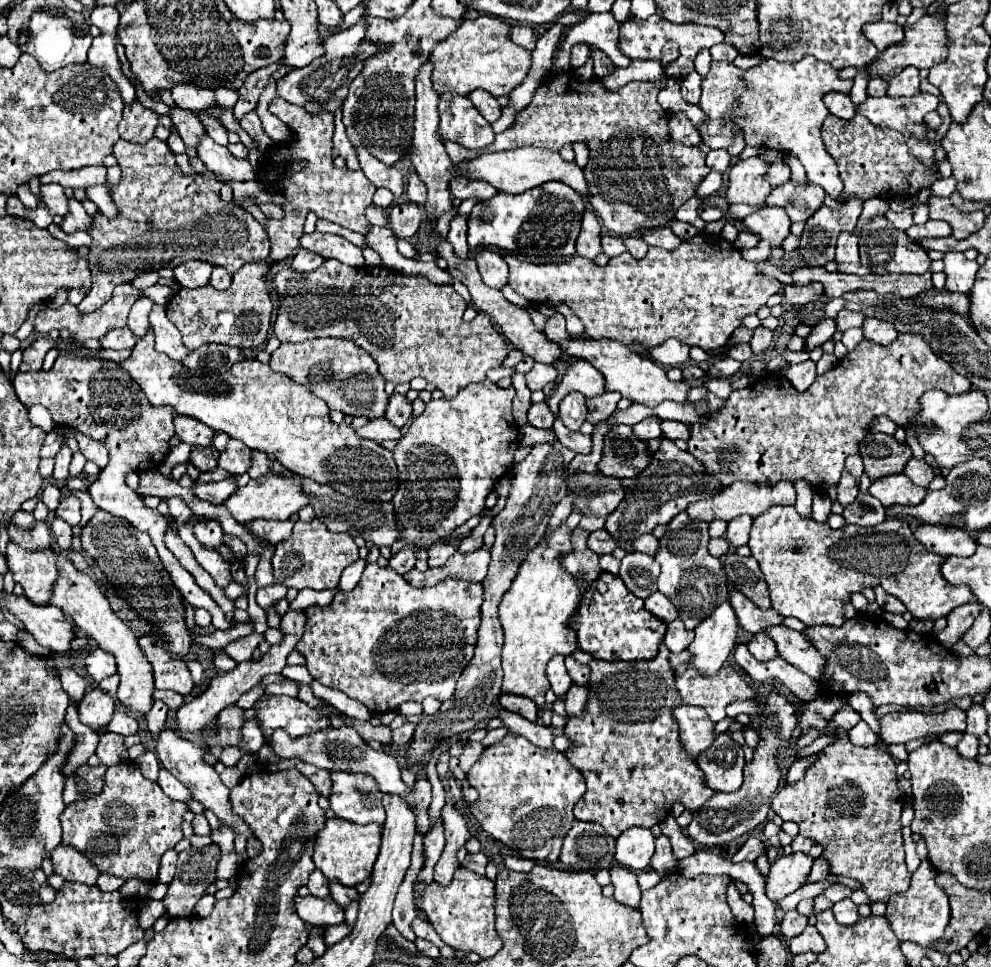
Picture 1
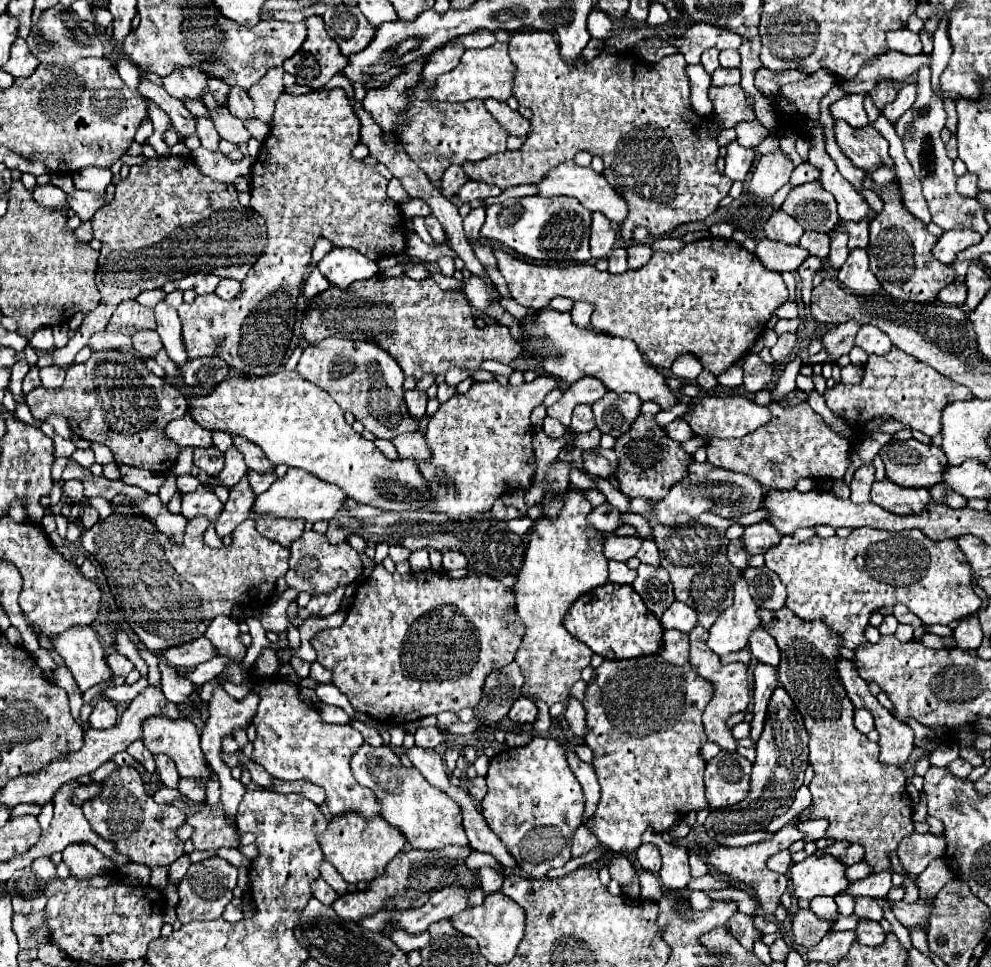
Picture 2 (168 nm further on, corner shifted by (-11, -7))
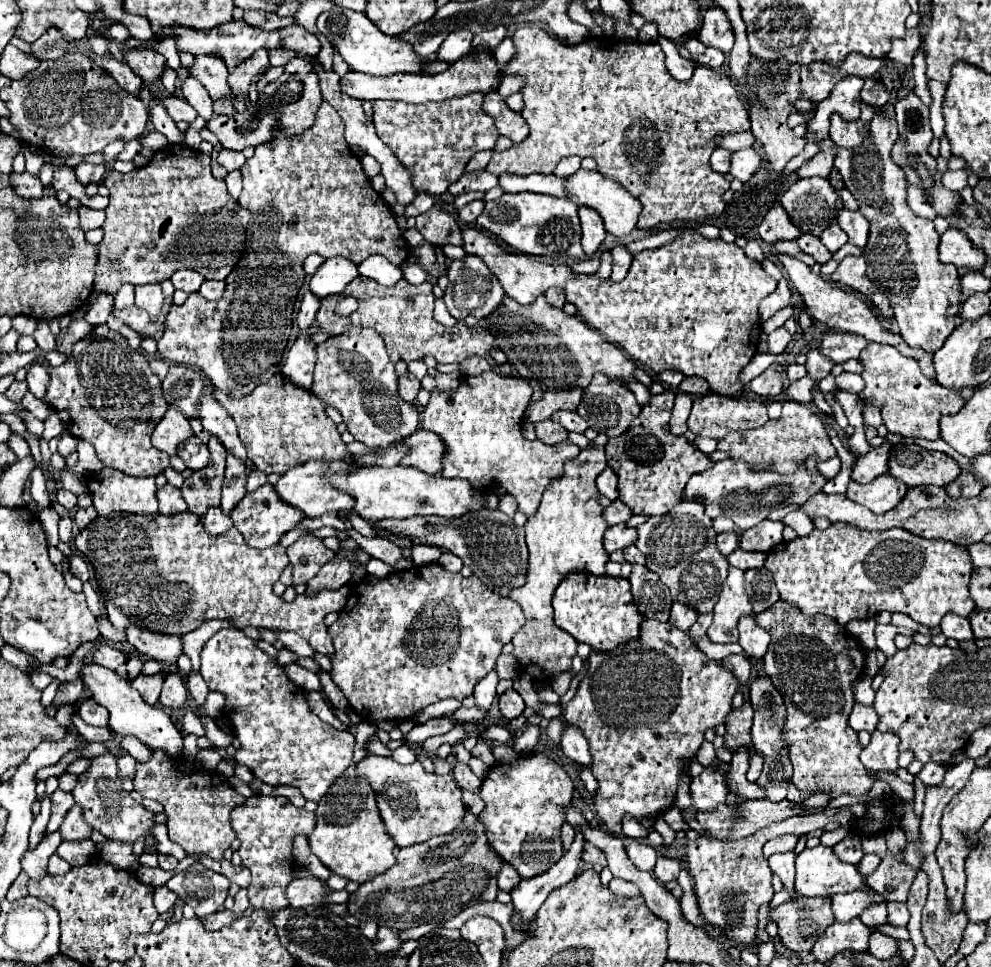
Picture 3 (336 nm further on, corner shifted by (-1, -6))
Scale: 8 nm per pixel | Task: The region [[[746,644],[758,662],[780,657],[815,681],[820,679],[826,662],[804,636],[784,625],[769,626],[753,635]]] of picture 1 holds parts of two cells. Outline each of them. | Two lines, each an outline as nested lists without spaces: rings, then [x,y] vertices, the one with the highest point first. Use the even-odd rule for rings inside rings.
[[[784,625],[769,626],[762,632],[775,642],[778,657],[782,661],[801,670],[815,681],[820,679],[825,658],[821,657],[818,650],[813,649],[804,636]]]
[[[762,631],[753,635],[746,644],[751,651],[751,655],[758,662],[773,661],[775,658],[778,658],[778,650],[775,642],[769,639],[769,636]]]

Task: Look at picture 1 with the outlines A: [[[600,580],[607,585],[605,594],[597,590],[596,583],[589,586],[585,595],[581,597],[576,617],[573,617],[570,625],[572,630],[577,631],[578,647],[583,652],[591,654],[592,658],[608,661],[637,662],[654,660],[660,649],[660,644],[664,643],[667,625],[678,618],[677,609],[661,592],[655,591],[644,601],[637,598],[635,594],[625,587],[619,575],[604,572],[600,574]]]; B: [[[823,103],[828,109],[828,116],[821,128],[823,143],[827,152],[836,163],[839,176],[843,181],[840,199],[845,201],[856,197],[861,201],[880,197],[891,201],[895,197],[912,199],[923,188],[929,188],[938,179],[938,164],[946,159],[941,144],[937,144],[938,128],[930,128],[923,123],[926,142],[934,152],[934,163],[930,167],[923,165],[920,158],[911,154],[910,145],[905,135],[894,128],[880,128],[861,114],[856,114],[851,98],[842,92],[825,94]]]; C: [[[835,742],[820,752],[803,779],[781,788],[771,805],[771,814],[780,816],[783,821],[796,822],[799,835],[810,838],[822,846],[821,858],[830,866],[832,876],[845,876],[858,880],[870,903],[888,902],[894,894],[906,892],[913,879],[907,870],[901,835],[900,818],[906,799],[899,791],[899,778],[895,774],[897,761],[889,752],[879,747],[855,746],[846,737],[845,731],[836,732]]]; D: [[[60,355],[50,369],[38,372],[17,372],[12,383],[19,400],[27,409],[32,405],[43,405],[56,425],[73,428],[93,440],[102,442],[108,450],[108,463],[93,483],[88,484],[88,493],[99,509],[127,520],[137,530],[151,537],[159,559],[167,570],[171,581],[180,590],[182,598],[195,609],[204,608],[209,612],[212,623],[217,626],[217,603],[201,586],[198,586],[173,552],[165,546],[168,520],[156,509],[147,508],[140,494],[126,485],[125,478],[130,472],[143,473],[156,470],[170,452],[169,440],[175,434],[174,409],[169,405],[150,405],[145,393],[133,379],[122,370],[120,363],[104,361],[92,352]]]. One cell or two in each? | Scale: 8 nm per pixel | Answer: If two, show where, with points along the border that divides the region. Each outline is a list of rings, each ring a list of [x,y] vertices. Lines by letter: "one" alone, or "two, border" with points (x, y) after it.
A: two, border (644, 601), (644, 607), (648, 611), (667, 623)
B: two, border (829, 113), (843, 119), (849, 119), (856, 114)
C: one
D: one

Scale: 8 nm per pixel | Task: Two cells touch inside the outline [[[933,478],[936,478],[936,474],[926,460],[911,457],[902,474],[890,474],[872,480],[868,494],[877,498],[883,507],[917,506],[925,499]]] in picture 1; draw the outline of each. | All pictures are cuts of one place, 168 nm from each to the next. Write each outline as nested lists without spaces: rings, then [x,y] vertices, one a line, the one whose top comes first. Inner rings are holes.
[[[911,457],[906,462],[905,469],[903,469],[903,475],[909,478],[909,481],[916,484],[916,486],[922,486],[927,489],[933,478],[936,478],[934,470],[927,464],[926,460],[917,460],[917,458]]]
[[[890,474],[872,480],[868,494],[877,498],[883,507],[903,505],[917,506],[925,499],[928,489],[916,486],[902,474]]]

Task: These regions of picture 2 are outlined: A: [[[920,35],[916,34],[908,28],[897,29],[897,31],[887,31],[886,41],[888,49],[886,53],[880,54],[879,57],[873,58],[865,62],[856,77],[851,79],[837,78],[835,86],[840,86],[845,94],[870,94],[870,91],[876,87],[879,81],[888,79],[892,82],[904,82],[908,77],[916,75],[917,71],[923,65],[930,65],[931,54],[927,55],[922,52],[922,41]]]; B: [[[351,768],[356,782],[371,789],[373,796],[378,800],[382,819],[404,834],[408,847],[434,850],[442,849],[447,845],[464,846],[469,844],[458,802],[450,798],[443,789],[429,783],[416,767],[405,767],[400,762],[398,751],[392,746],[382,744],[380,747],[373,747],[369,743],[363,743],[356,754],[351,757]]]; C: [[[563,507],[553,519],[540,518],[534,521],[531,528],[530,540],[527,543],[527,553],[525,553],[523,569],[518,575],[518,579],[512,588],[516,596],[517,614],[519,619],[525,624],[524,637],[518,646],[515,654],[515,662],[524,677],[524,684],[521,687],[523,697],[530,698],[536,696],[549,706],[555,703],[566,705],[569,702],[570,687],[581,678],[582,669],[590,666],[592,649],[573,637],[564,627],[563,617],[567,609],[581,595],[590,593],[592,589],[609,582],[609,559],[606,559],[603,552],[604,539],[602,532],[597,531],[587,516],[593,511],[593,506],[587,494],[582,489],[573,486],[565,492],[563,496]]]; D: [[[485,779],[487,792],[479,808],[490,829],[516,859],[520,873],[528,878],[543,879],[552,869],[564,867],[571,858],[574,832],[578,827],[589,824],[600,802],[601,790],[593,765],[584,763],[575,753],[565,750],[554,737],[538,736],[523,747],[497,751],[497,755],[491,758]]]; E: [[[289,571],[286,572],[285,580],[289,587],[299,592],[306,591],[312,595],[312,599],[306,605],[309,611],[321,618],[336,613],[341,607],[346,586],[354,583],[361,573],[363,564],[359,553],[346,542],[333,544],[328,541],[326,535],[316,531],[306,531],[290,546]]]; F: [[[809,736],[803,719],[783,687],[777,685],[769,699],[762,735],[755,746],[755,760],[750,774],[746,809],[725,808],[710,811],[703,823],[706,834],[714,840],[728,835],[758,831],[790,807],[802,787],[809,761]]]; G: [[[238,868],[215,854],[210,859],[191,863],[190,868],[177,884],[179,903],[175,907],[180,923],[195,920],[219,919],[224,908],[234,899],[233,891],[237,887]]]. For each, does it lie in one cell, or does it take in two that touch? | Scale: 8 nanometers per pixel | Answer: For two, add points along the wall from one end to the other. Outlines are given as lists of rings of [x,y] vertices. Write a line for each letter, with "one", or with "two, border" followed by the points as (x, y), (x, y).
A: two, border (888, 48), (899, 50), (909, 55), (922, 53)
B: one
C: one
D: two, border (566, 750), (569, 768), (583, 793), (582, 824)
E: two, border (345, 586), (339, 584), (329, 592), (315, 592), (312, 595)
F: one
G: one

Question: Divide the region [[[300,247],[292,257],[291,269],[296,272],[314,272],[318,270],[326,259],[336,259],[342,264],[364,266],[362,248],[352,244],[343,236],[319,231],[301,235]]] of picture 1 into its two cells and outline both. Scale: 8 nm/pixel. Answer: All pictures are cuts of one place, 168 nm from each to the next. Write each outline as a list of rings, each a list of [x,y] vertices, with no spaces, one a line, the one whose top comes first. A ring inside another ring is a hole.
[[[319,231],[311,234],[303,233],[299,239],[299,244],[301,248],[316,252],[322,258],[336,259],[342,264],[354,266],[355,268],[364,266],[362,248],[352,244],[343,236]]]
[[[301,247],[296,249],[296,253],[294,253],[292,258],[293,259],[290,264],[291,269],[302,273],[314,272],[315,270],[318,270],[326,260],[326,258],[322,258],[320,254],[311,252],[311,250]]]

